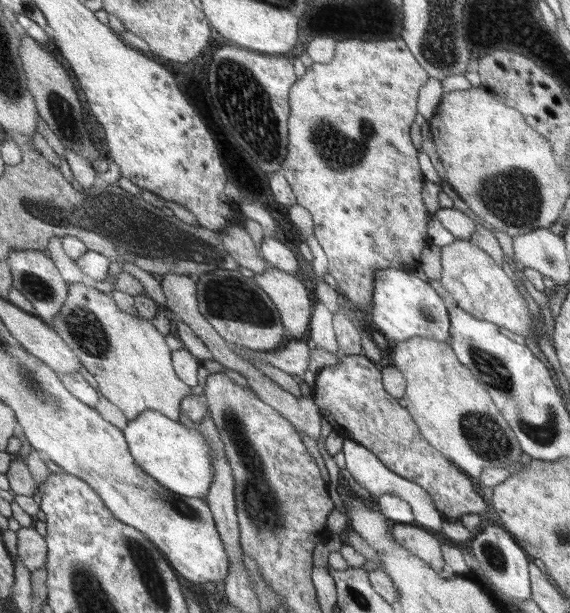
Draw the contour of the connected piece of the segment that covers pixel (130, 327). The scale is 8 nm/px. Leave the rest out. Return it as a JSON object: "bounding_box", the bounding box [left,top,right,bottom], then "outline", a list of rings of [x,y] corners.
{"bounding_box":[51,282,204,421],"outline":[[[90,282],[69,284],[69,295],[64,306],[58,311],[51,326],[72,347],[72,350],[81,358],[87,372],[98,383],[99,391],[108,403],[113,403],[127,420],[136,420],[144,411],[157,410],[179,421],[182,401],[191,394],[204,393],[204,387],[193,389],[180,379],[174,367],[172,348],[169,347],[165,335],[151,323],[151,320],[142,316],[130,315],[117,307],[117,303],[108,293],[96,289]]]}

